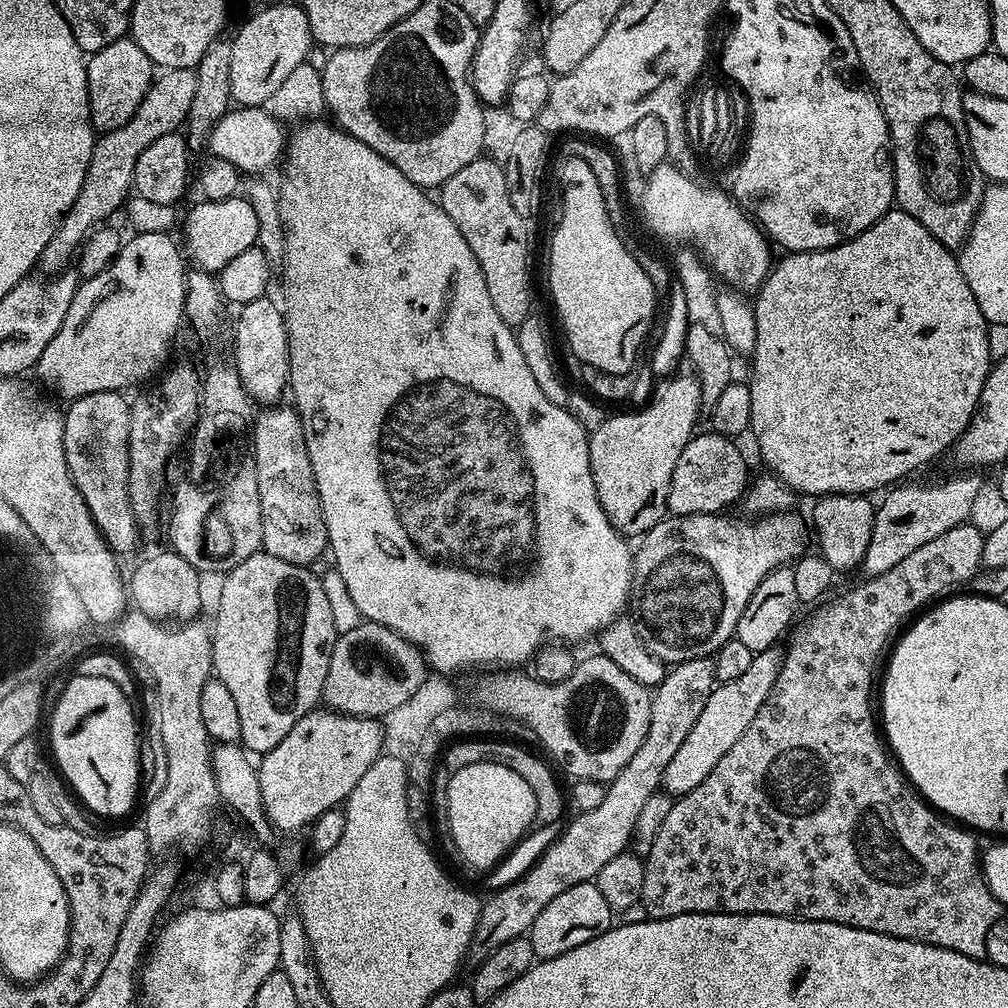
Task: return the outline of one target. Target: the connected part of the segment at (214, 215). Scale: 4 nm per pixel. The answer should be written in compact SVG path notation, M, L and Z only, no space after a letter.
M239 195L232 196L228 200L204 200L199 202L188 212L188 217L183 217L182 228L184 224L184 240L183 247L186 249L186 256L189 261L192 260L197 269L201 272L211 272L219 274L226 266L226 262L238 258L238 254L242 254L242 250L250 250L257 247L258 238L258 219L254 214L254 209L250 206L250 202Z

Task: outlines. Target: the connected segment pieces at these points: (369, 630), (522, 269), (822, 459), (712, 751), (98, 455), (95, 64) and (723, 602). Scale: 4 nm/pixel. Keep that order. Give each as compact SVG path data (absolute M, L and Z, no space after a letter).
M364 620L356 628L337 635L330 666L327 667L326 682L323 684L322 700L327 707L337 712L379 719L395 707L402 706L427 678L427 661L416 645L380 623Z
M481 158L462 166L454 178L438 189L440 208L462 230L466 246L474 250L478 266L482 266L482 278L486 278L486 290L498 318L510 326L519 326L527 316L533 315L532 268L528 265L528 228L525 217L514 210L510 194L506 190L504 169L499 163Z
M890 210L874 226L862 230L852 240L842 242L833 248L823 248L817 252L793 252L785 255L785 260L777 259L764 283L754 296L756 309L756 345L750 354L752 360L752 380L750 390L750 436L760 447L760 456L771 475L792 489L793 493L811 498L830 494L879 493L897 482L903 481L915 468L931 462L935 456L951 449L956 439L966 430L972 415L980 407L982 386L988 377L988 370L994 363L992 348L988 345L990 325L978 310L978 301L960 269L960 261L953 249L942 246L918 218L899 210Z
M779 647L767 648L755 653L747 668L746 674L734 678L734 682L717 683L713 688L706 706L702 706L702 714L698 714L698 722L694 722L694 730L686 734L682 746L670 758L670 766L664 771L663 791L668 794L683 794L694 790L718 766L718 761L742 734L746 734L746 726L754 722L754 714L762 710L762 702L770 694L774 682L780 673L780 663L784 661L784 653Z
M99 391L71 401L64 414L63 446L73 482L82 494L97 527L109 547L119 555L135 550L140 527L129 498L129 414L131 405L123 393Z
M125 38L110 42L110 46L102 46L102 50L87 57L87 62L86 86L92 127L100 134L114 131L129 122L150 90L154 81L152 59L136 40Z
M792 510L774 512L770 516L762 516L753 520L744 518L744 521L731 520L728 514L717 514L715 512L710 514L690 514L689 516L669 515L667 518L658 521L650 531L643 533L642 539L639 541L639 543L641 542L640 549L637 547L632 557L630 615L636 622L636 630L646 646L646 650L650 650L650 654L661 660L665 666L681 664L694 658L708 658L719 652L724 643L735 637L738 618L742 618L742 610L746 610L746 602L750 602L750 594L754 590L758 590L758 582L762 582L762 578L766 578L766 574L770 574L770 570L791 565L809 551L809 525L806 523L805 517L803 520L802 517L795 516L794 513L795 511Z

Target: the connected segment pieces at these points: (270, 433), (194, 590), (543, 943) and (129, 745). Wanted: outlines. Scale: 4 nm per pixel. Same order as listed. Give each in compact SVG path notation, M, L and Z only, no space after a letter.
M268 406L255 417L251 428L252 452L258 478L258 502L262 506L262 545L263 551L274 558L282 558L282 562L290 562L301 566L310 566L321 559L329 551L326 518L322 510L322 502L318 494L318 486L314 478L314 470L310 466L310 454L306 450L306 434L302 430L300 415L295 407L280 408Z
M171 550L144 560L132 572L130 600L135 611L161 622L187 622L199 617L201 573L186 558Z
M589 882L570 886L570 890L562 890L562 894L558 894L558 898L554 898L554 902L550 902L550 906L546 906L546 910L542 910L542 914L538 914L538 918L534 918L527 938L534 946L537 961L549 960L558 958L558 954L566 954L566 950L574 950L574 946L582 946L582 942L590 942L590 938L598 938L613 927L613 924L612 907L608 905L606 898L602 898L602 890L598 890L595 883Z
M73 675L51 709L52 725L48 732L56 755L55 767L89 813L124 816L136 800L140 788L140 744L136 741L132 703L106 678Z

